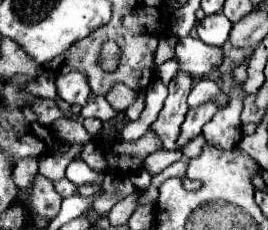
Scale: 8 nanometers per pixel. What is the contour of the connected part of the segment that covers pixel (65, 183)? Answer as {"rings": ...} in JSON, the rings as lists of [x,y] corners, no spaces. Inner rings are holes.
{"rings":[[[61,178],[61,180],[57,180],[57,182],[55,182],[55,190],[57,190],[63,198],[67,198],[67,196],[71,196],[71,194],[75,194],[75,192],[77,192],[77,186],[75,186],[71,180]]]}

